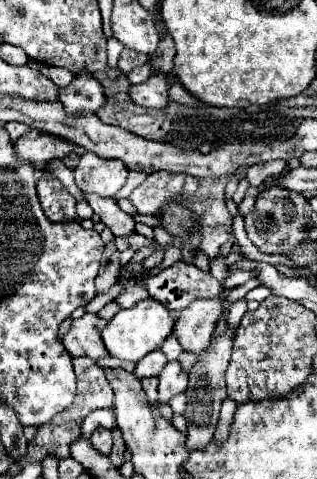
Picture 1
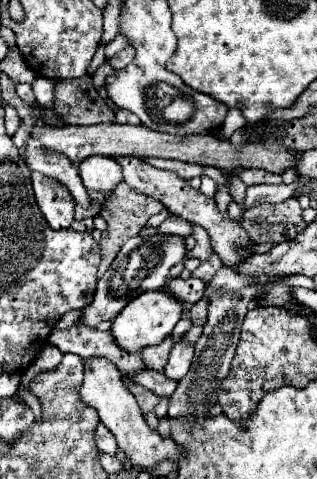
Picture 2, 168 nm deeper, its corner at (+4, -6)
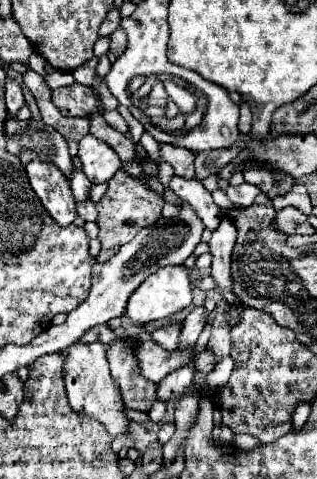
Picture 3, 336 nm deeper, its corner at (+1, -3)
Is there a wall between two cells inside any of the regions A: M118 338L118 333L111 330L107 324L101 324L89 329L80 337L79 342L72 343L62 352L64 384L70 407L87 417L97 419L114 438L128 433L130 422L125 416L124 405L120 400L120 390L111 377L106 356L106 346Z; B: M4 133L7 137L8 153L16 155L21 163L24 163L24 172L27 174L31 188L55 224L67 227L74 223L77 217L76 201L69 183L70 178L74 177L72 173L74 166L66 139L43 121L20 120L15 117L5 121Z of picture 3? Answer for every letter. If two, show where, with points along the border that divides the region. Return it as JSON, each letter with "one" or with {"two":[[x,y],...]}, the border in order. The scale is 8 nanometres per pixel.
{"A":{"two":[[79,342],[97,341],[105,346]]},"B":{"two":[[24,164],[34,158],[50,161],[68,180]]}}

